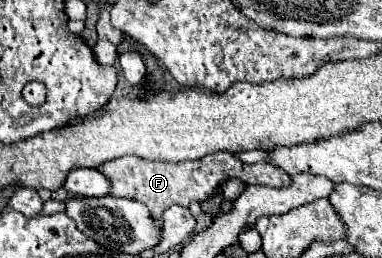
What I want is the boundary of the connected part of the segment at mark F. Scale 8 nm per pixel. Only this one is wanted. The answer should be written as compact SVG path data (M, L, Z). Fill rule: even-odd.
M216 152L200 160L188 160L188 162L176 162L176 164L150 162L136 156L124 156L124 158L98 166L98 170L110 178L112 196L126 196L126 198L146 204L154 218L160 218L162 212L172 204L188 206L192 200L202 202L210 198L214 190L230 178L240 178L246 184L262 184L262 186L290 184L290 176L282 168L276 168L272 164L244 164L240 158L236 158L230 152Z

